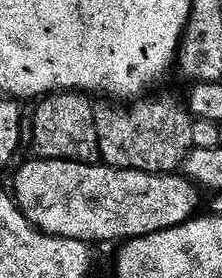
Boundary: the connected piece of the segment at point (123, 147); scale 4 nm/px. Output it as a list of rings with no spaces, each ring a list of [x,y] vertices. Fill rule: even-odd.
[[[151,98],[133,103],[131,109],[126,104],[112,100],[100,100],[94,104],[95,128],[98,131],[99,154],[101,161],[116,170],[144,171],[151,174],[167,174],[179,171],[185,159],[192,153],[193,117],[180,103],[164,98]]]

